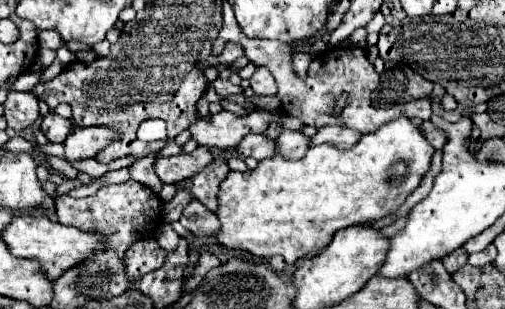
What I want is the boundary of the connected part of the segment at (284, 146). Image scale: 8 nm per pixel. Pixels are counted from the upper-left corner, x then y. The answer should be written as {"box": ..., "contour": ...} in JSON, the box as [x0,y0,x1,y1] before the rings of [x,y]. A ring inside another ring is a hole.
{"box":[275,130,309,160],"contour":[[[283,130],[279,138],[275,140],[275,154],[287,158],[287,160],[299,160],[307,152],[309,138],[303,136],[301,132],[291,132]]]}

